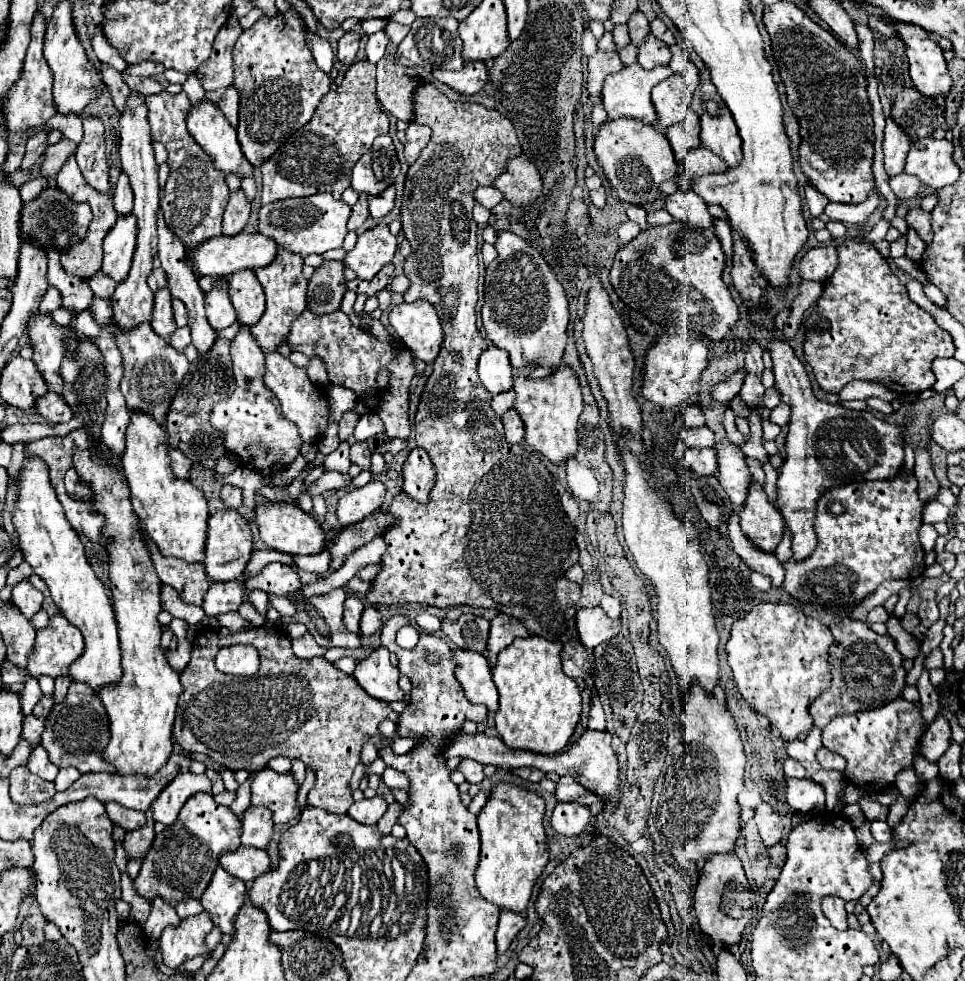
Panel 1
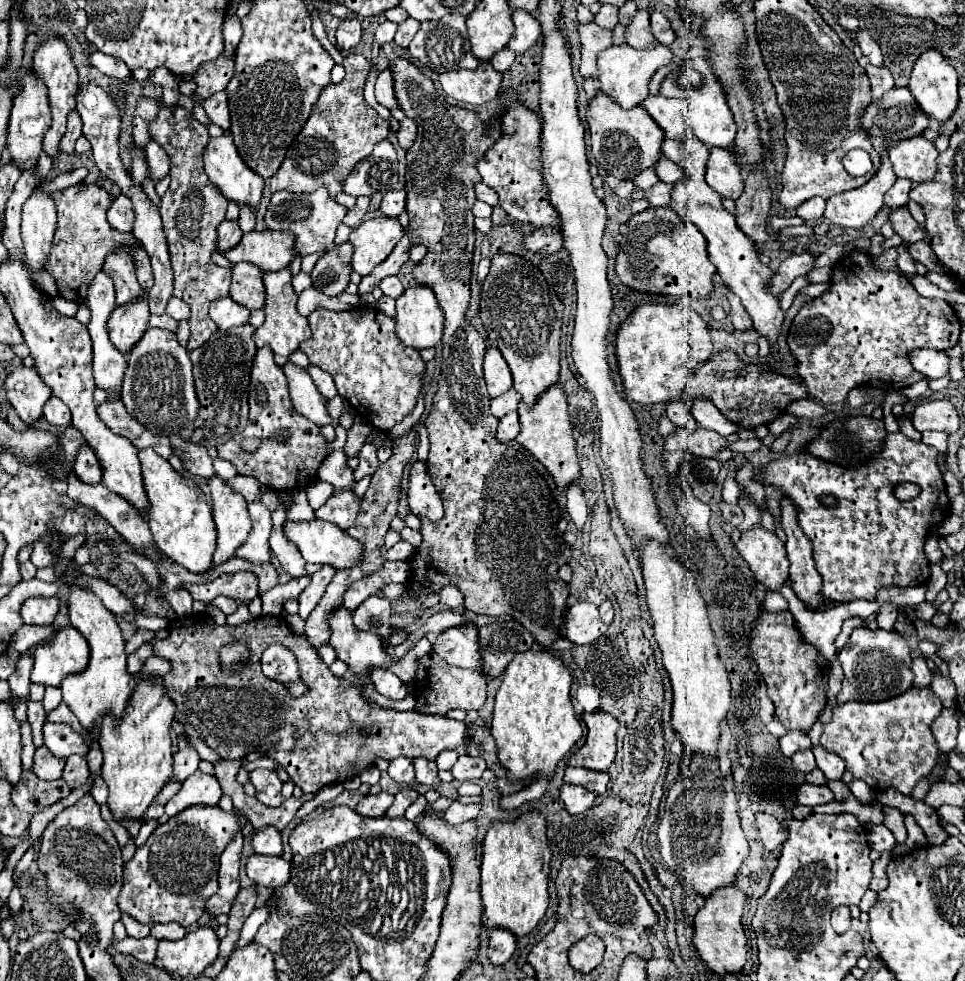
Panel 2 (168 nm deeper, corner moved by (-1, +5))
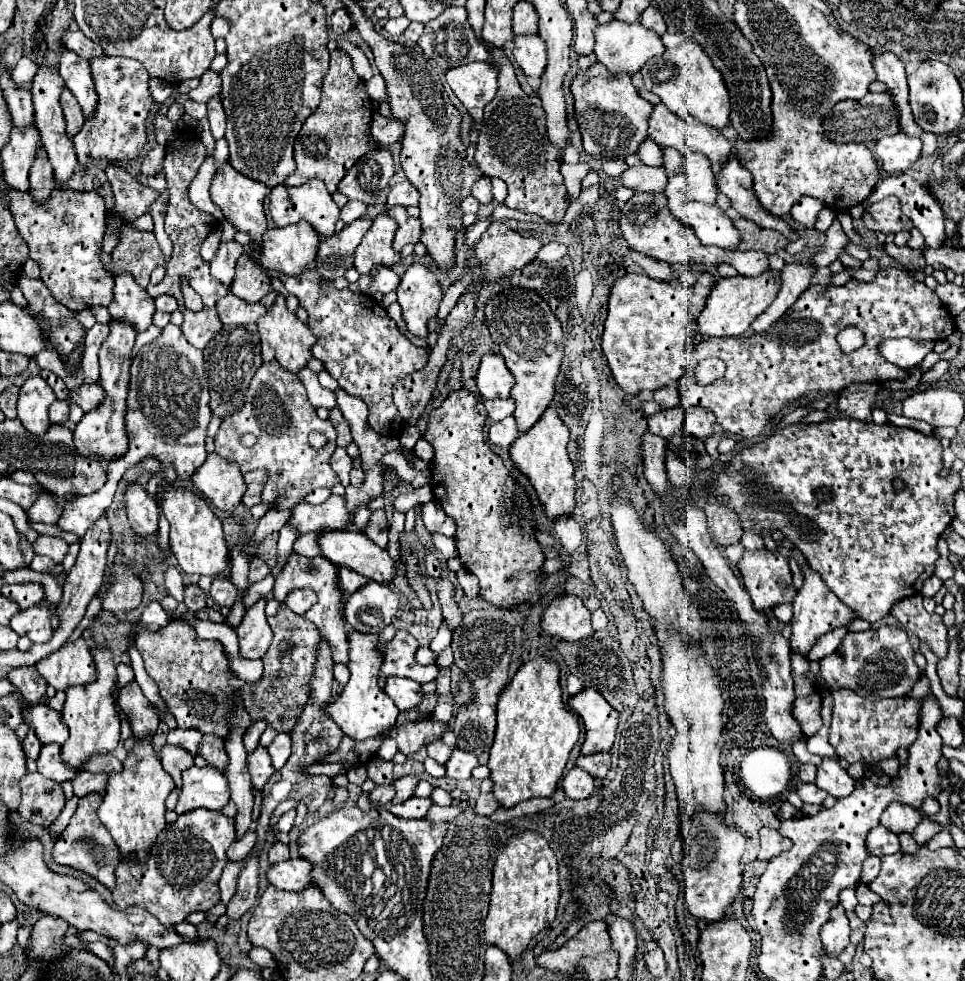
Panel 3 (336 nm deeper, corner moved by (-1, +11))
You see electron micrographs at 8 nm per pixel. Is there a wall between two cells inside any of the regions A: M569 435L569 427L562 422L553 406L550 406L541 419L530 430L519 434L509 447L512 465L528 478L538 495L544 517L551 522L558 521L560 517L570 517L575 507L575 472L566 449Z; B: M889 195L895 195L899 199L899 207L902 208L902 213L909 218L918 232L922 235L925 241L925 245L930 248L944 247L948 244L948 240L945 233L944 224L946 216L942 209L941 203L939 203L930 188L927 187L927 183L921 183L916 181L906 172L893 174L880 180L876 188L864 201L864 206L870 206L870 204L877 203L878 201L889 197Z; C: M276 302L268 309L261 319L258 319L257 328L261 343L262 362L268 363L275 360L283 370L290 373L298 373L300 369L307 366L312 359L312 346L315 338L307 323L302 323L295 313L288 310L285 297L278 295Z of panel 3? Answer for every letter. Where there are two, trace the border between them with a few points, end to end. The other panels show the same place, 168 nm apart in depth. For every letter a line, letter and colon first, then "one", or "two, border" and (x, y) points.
A: one
B: one
C: one

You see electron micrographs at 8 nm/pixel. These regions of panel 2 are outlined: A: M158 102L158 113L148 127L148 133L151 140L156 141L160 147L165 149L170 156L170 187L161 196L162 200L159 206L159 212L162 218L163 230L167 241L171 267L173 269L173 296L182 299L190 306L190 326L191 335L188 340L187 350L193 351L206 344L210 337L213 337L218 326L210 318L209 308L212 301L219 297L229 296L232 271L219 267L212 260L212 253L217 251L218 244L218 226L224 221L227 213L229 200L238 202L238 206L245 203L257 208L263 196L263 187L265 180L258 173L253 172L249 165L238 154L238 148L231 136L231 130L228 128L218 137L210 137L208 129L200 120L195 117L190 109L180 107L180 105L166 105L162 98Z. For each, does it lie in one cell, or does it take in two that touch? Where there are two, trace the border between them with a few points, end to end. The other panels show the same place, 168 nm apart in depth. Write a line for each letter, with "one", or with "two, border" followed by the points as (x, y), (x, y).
A: two, border (210, 137), (201, 152), (203, 168), (214, 187), (228, 200)

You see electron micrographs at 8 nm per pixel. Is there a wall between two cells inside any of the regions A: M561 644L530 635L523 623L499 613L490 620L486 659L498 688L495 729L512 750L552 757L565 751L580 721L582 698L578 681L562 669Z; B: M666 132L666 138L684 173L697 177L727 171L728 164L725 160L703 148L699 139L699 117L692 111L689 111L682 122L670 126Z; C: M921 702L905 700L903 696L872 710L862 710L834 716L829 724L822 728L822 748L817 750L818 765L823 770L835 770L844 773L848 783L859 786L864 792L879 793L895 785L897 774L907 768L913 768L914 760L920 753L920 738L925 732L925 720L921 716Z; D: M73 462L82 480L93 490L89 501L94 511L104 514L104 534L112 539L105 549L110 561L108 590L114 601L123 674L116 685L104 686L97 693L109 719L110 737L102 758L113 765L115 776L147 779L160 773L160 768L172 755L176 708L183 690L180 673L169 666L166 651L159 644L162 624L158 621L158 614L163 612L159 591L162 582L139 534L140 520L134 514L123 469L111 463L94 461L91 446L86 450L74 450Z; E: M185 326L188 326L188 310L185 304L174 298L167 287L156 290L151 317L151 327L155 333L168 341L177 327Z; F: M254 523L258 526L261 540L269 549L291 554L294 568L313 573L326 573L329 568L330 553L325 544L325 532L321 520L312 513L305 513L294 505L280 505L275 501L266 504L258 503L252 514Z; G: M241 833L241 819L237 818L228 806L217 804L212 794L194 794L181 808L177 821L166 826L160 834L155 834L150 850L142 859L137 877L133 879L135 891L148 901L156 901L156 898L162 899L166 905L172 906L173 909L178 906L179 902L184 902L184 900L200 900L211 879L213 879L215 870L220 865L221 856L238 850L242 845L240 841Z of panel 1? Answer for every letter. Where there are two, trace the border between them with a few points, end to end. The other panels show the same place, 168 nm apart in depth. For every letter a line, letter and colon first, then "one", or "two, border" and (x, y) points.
A: two, border (529, 636), (517, 637), (507, 645), (498, 654), (492, 669)
B: two, border (701, 146), (693, 149), (685, 157), (683, 168)
C: two, border (822, 747), (838, 753), (845, 760), (844, 773)
D: one
E: two, border (173, 297), (171, 300), (173, 321), (178, 326)
F: two, border (326, 549), (318, 554), (295, 554), (292, 556)
G: one

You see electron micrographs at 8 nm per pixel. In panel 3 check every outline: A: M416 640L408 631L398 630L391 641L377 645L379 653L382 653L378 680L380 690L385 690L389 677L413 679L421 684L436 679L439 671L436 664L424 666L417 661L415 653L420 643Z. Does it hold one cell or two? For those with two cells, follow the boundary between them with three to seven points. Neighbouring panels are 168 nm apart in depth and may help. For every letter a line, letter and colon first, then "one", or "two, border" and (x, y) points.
A: one

